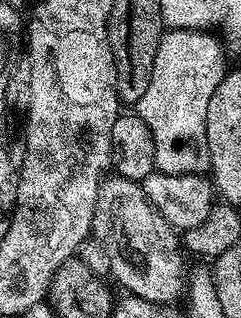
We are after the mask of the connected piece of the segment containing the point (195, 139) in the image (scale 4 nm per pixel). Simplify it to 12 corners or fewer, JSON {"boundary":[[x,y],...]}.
{"boundary":[[168,29],[137,112],[158,173],[187,170],[225,73],[214,33]]}

